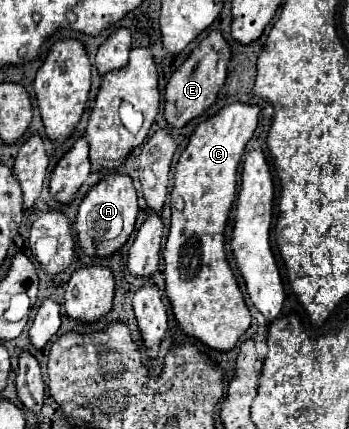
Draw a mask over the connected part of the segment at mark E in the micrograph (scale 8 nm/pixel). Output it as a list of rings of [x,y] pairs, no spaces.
[[[215,29],[189,53],[189,57],[181,63],[181,67],[175,69],[165,87],[165,119],[173,127],[183,127],[187,121],[199,117],[205,109],[209,109],[215,103],[217,93],[227,77],[229,59],[231,59],[231,45],[225,41],[223,33]]]

